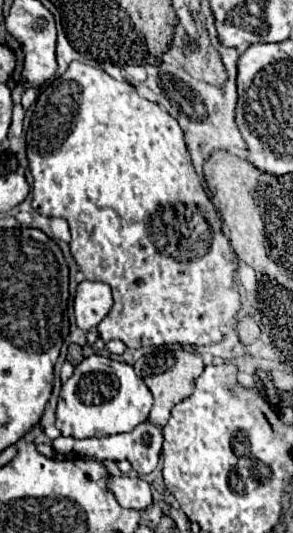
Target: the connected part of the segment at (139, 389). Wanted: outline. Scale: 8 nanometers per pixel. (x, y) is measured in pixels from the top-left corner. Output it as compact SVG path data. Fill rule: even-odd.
M95 354L95 356L83 358L83 362L79 362L75 366L73 376L61 386L59 402L57 402L57 412L55 412L55 416L57 416L55 426L61 430L63 436L73 436L73 438L105 438L105 436L111 436L111 434L131 432L137 424L147 420L151 406L153 406L153 396L151 396L149 388L143 384L143 380L135 374L135 370L129 364Z

